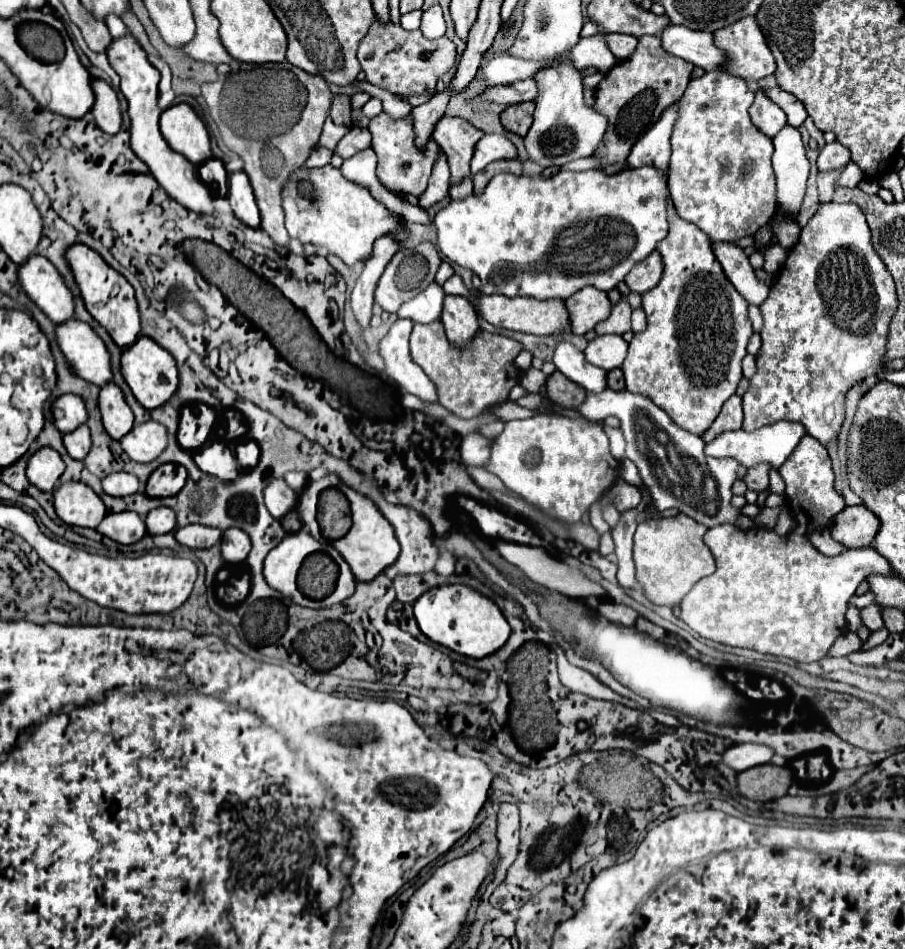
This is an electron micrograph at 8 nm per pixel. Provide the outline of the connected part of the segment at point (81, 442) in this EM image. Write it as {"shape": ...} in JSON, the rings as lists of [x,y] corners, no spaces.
{"shape":[[[83,424],[77,430],[65,434],[63,442],[65,442],[65,448],[67,448],[67,452],[69,452],[71,458],[83,460],[89,454],[89,450],[91,450],[91,436],[89,436],[87,424]]]}

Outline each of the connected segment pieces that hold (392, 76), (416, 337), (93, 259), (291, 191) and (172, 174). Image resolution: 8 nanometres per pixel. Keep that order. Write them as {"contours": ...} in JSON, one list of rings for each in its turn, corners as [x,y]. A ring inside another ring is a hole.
{"contours":[[[[373,18],[365,38],[359,42],[357,58],[367,74],[367,82],[397,96],[423,94],[431,98],[437,92],[439,78],[457,66],[457,50],[447,36],[427,40],[421,30],[405,30],[401,24],[393,22],[385,22],[385,26],[381,26],[377,18]]],[[[441,320],[431,324],[415,324],[409,346],[413,362],[419,364],[423,372],[435,382],[439,404],[461,418],[479,416],[483,410],[509,400],[509,390],[519,384],[525,374],[515,366],[515,358],[523,346],[513,338],[483,330],[477,332],[477,338],[473,338],[465,350],[457,350],[457,346],[449,346]]],[[[85,244],[71,246],[67,252],[67,262],[71,268],[71,274],[79,286],[81,298],[85,302],[85,308],[89,314],[109,332],[113,342],[121,348],[131,346],[139,336],[141,336],[141,324],[139,324],[139,312],[137,312],[137,302],[135,302],[135,292],[131,284],[117,272],[113,270],[95,250],[91,250]]],[[[331,164],[321,168],[301,166],[295,170],[289,182],[285,182],[281,198],[289,236],[297,238],[301,244],[329,248],[331,254],[337,254],[349,266],[369,258],[373,242],[379,236],[397,230],[397,218],[389,210],[385,216],[385,206],[377,202],[369,190],[345,180],[341,170]]],[[[131,34],[125,38],[113,40],[107,50],[107,56],[109,56],[111,66],[121,76],[121,92],[129,102],[127,112],[131,118],[131,130],[129,130],[131,132],[131,140],[129,140],[131,150],[137,154],[137,158],[141,158],[149,166],[159,186],[165,188],[165,192],[173,200],[177,200],[181,206],[185,206],[191,212],[213,214],[215,212],[213,198],[209,190],[205,188],[205,184],[201,182],[201,178],[197,178],[197,166],[191,164],[185,156],[173,152],[159,132],[159,116],[161,116],[161,108],[157,106],[157,84],[161,78],[159,70],[149,64],[145,50],[139,46],[139,42]]]]}

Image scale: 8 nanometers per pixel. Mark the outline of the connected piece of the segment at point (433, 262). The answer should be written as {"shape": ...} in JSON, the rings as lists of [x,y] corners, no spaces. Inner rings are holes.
{"shape":[[[421,242],[417,244],[415,248],[401,248],[393,260],[387,264],[379,284],[377,284],[377,290],[375,290],[375,302],[387,310],[387,312],[397,312],[399,306],[407,300],[411,300],[413,296],[417,296],[419,292],[423,292],[433,280],[435,280],[435,274],[437,274],[437,268],[441,264],[441,258],[439,258],[439,252],[435,250],[435,246],[431,242]]]}

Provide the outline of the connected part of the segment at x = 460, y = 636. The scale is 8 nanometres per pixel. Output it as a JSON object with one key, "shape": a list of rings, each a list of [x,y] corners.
{"shape":[[[465,584],[435,586],[433,590],[421,594],[421,598],[417,598],[413,606],[419,628],[429,640],[471,658],[483,658],[493,654],[507,642],[511,634],[511,628],[499,606],[491,598]]]}

